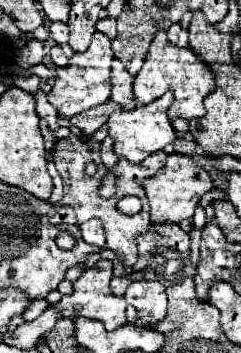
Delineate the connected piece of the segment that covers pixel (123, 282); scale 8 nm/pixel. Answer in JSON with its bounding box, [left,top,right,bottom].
[111,276,133,296]

